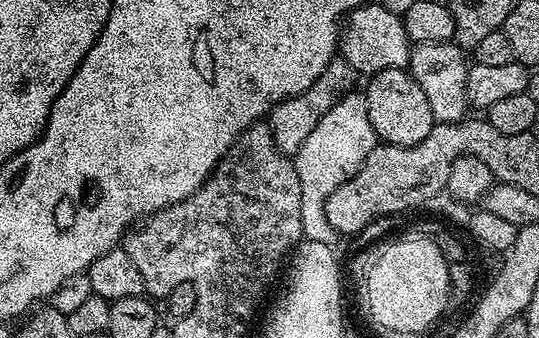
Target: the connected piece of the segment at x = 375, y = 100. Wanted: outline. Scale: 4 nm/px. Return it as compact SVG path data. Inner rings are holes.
M391 68L371 73L372 80L366 87L364 97L370 110L370 126L374 126L377 141L394 146L414 146L430 134L434 119L430 103L426 100L418 82L408 70Z

